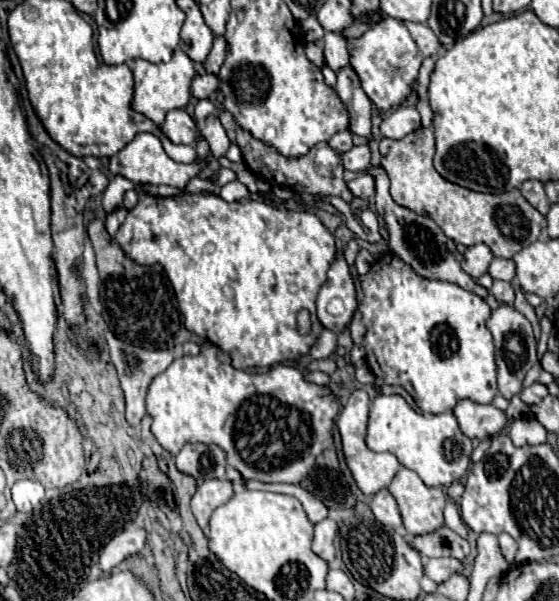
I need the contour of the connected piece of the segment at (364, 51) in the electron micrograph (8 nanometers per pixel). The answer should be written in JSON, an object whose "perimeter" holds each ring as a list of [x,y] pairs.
{"perimeter":[[[385,17],[373,27],[369,27],[361,37],[347,39],[351,67],[355,69],[361,89],[375,103],[379,111],[389,111],[395,105],[401,105],[411,93],[417,81],[419,65],[425,57],[431,57],[439,49],[439,41],[435,33],[423,23],[401,21],[393,17]]]}

